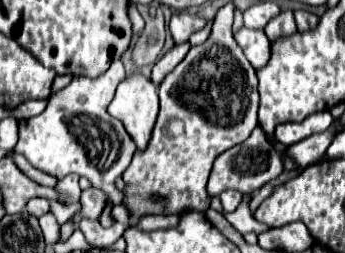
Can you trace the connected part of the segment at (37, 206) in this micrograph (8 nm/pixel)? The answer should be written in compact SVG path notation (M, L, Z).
M33 198L33 202L29 202L29 206L27 206L27 212L39 218L39 216L49 212L49 202L45 198L37 198L37 200Z

